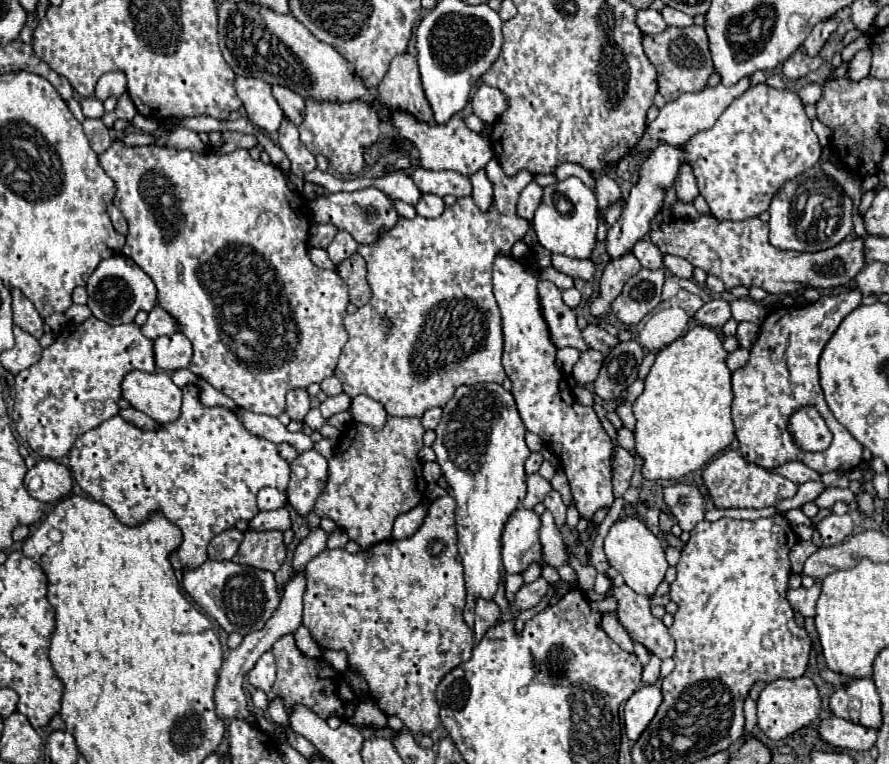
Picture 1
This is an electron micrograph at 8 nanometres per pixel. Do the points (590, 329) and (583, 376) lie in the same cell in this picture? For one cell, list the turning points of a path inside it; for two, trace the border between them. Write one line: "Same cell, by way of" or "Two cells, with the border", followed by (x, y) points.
Two cells, with the border (587, 349), (599, 350), (599, 352), (602, 352), (604, 355), (606, 355)

